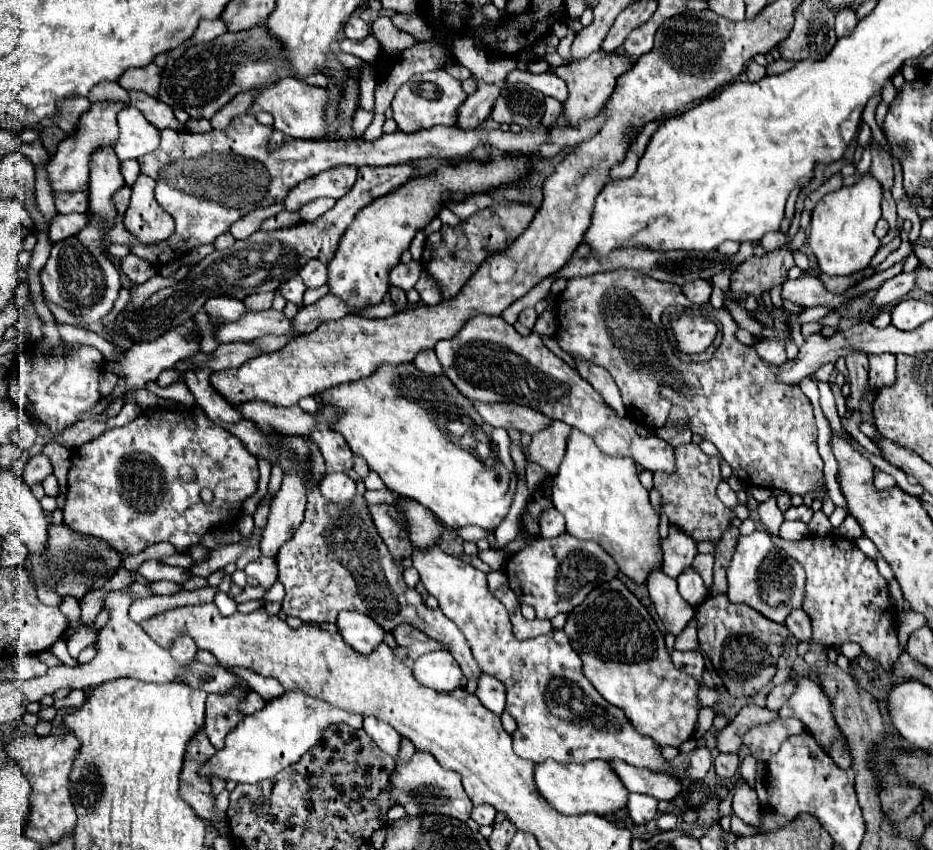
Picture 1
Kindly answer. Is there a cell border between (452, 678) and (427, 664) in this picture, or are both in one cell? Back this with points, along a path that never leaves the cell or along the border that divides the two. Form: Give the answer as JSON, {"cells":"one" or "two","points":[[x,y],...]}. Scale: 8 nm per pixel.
{"cells":"one","points":[[449,684]]}

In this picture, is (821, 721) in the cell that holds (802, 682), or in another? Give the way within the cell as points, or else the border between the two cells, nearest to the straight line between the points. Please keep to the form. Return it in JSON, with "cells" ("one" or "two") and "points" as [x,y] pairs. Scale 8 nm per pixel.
{"cells":"one","points":[[824,721]]}

